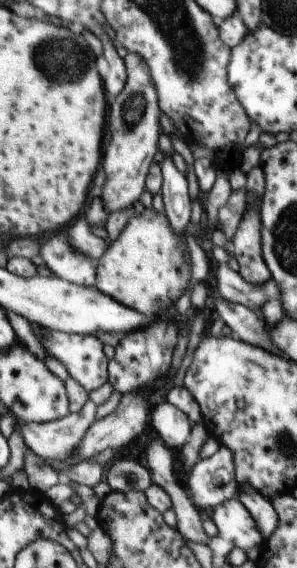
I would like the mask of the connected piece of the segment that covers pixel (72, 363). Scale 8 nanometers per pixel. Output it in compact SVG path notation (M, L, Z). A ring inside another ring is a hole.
M39 326L39 342L49 355L58 359L68 374L86 391L95 391L107 382L102 344L95 335L71 334Z

